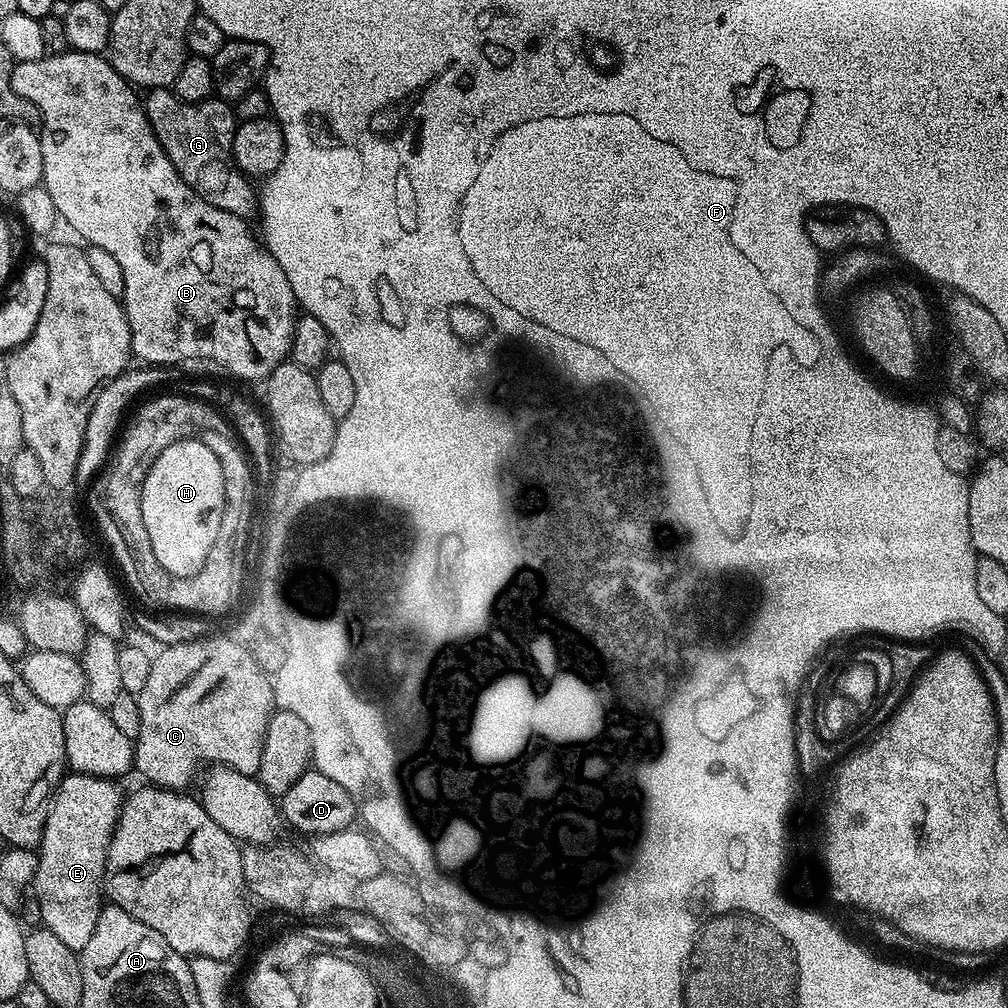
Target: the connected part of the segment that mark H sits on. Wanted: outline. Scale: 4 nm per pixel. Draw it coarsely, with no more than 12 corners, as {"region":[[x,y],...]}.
{"region":[[200,438],[141,486],[154,557],[177,581],[209,563],[225,506]]}

